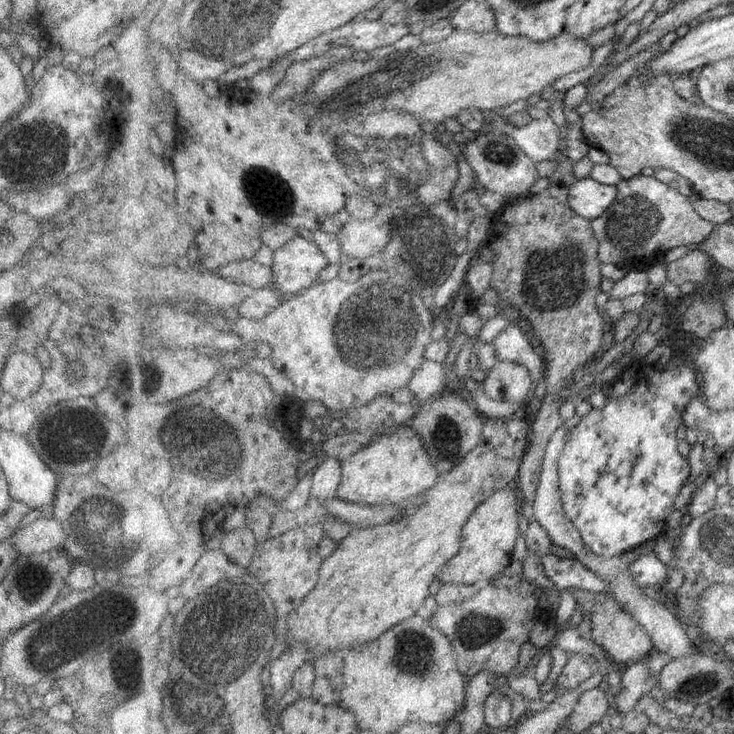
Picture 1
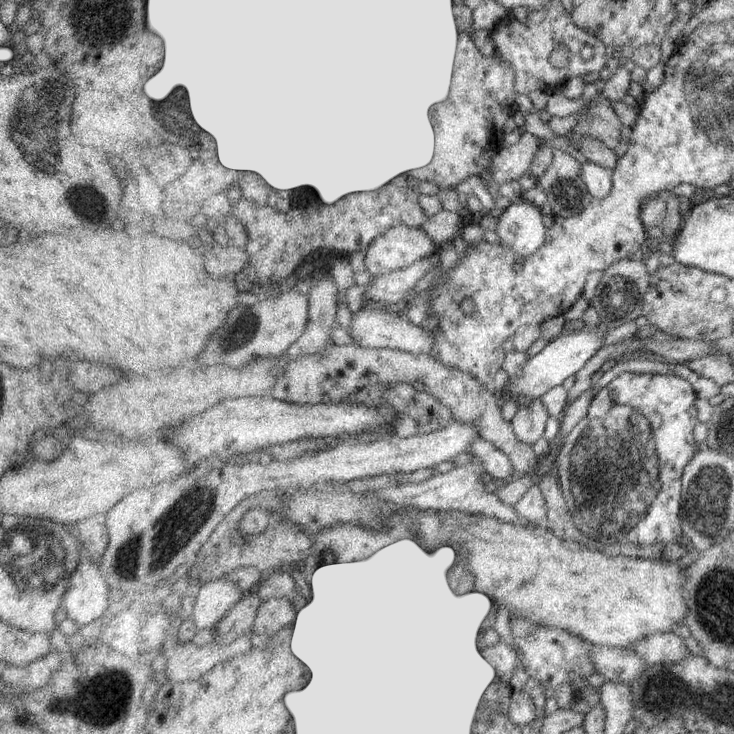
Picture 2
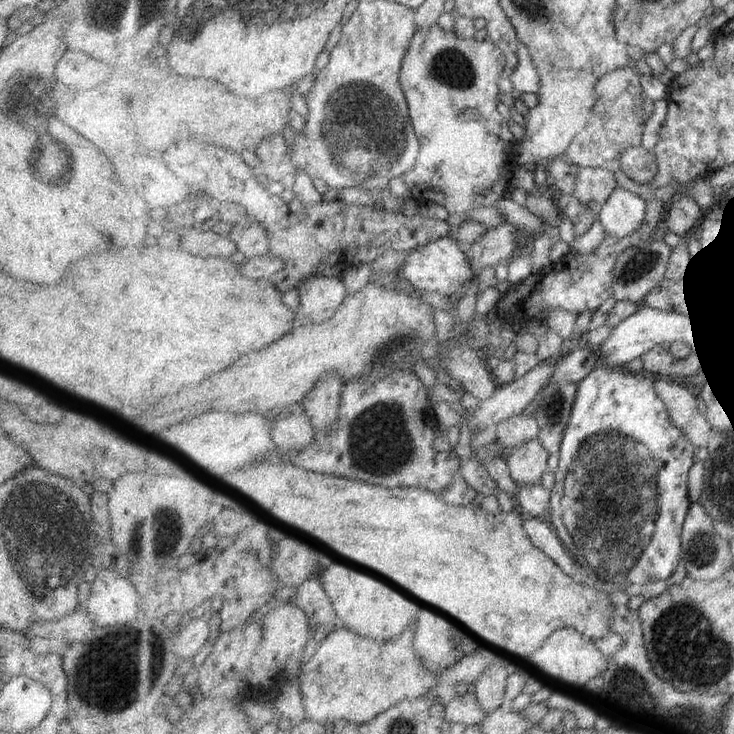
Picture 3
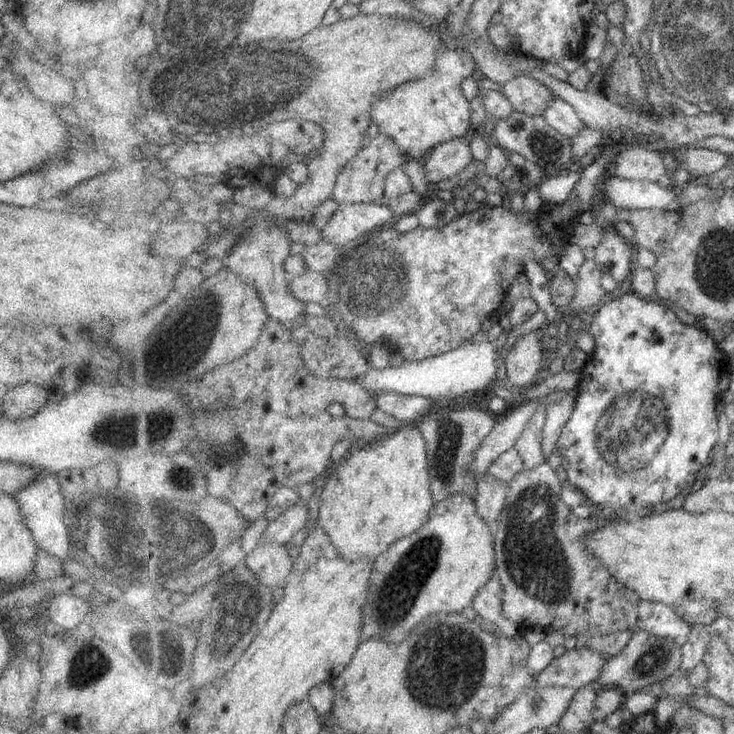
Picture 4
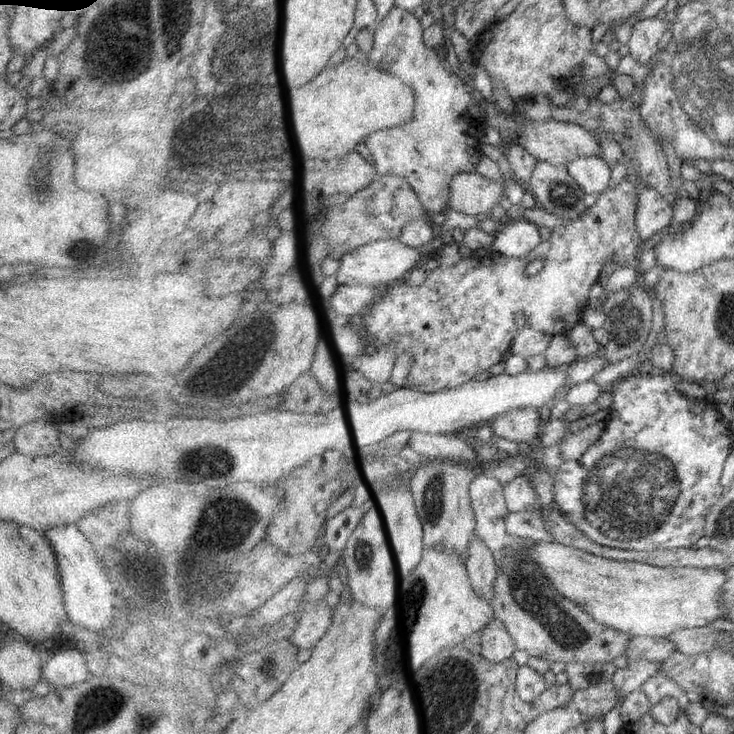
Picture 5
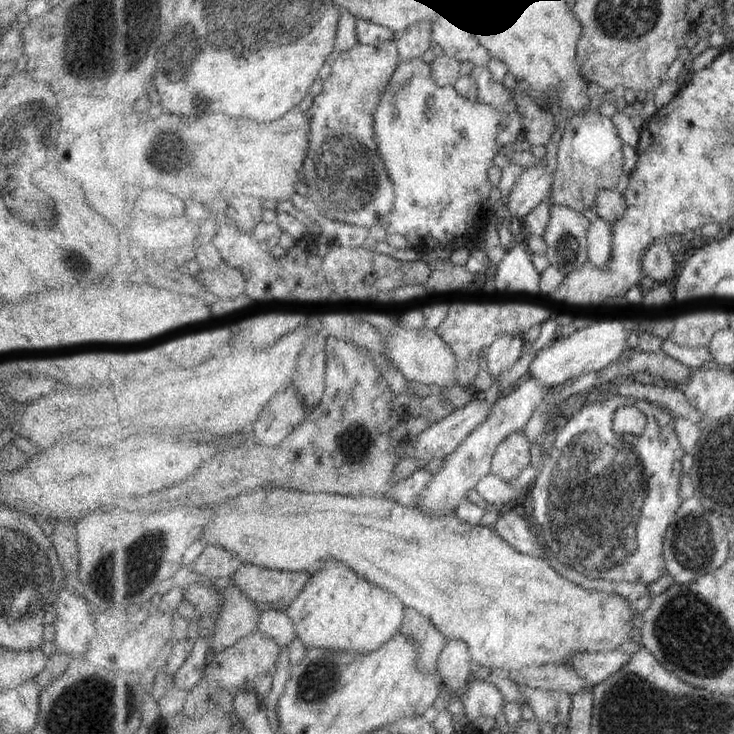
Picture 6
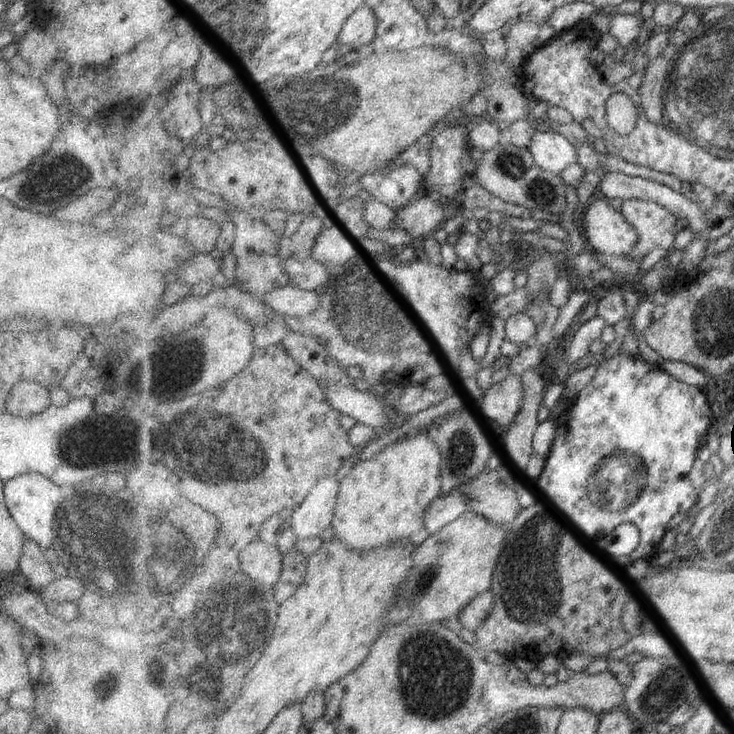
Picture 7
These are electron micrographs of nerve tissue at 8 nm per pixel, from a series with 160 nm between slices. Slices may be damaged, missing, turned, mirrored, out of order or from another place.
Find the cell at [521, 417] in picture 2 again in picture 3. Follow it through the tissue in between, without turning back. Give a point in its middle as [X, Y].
[529, 463]

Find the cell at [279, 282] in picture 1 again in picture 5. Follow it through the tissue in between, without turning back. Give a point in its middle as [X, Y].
[385, 262]

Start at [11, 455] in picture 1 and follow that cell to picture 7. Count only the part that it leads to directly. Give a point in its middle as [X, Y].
[32, 499]

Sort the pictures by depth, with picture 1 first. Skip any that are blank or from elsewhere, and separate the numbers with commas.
1, 7, 4, 5, 2, 6, 3

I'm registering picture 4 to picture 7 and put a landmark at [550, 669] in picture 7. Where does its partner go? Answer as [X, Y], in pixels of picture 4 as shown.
[555, 638]

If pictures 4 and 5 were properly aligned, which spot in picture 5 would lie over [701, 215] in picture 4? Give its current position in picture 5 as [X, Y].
[717, 273]

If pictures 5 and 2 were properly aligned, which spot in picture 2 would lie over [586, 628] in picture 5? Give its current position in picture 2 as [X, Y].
[584, 640]

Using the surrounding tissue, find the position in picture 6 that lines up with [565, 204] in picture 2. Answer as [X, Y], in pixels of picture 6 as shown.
[552, 257]

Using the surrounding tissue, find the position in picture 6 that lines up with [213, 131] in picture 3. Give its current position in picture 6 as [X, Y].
[200, 172]

